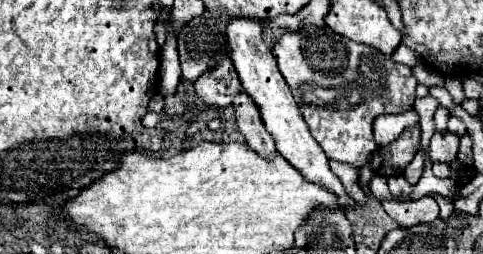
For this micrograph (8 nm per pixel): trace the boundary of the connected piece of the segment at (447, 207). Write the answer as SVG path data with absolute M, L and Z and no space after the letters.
M428 194L428 196L432 196L432 198L438 202L438 206L440 206L440 216L442 216L442 218L448 218L448 214L454 212L454 204L452 204L450 198L444 198L444 196L438 196L438 194Z

